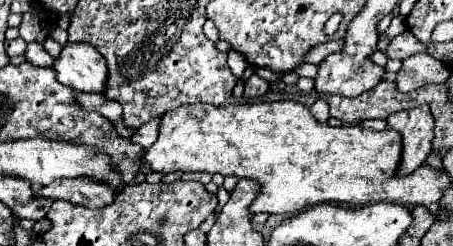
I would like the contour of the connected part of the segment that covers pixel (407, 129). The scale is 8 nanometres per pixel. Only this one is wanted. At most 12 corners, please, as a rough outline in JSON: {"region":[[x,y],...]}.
{"region":[[427,105],[391,113],[387,127],[403,139],[395,175],[405,177],[431,153]]}

